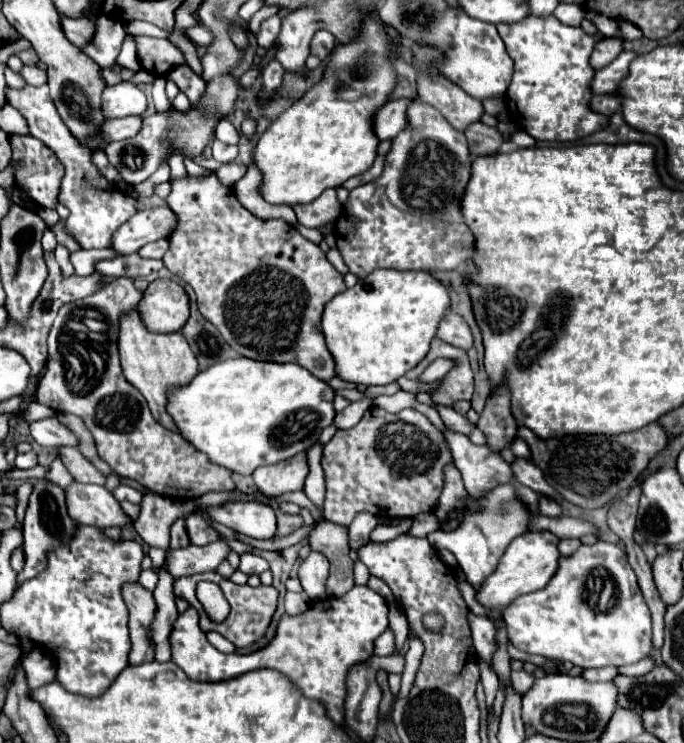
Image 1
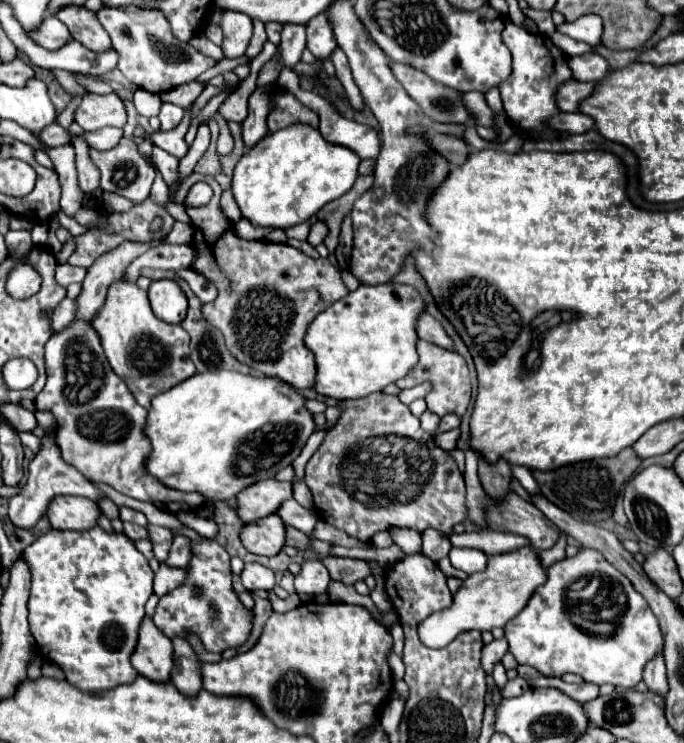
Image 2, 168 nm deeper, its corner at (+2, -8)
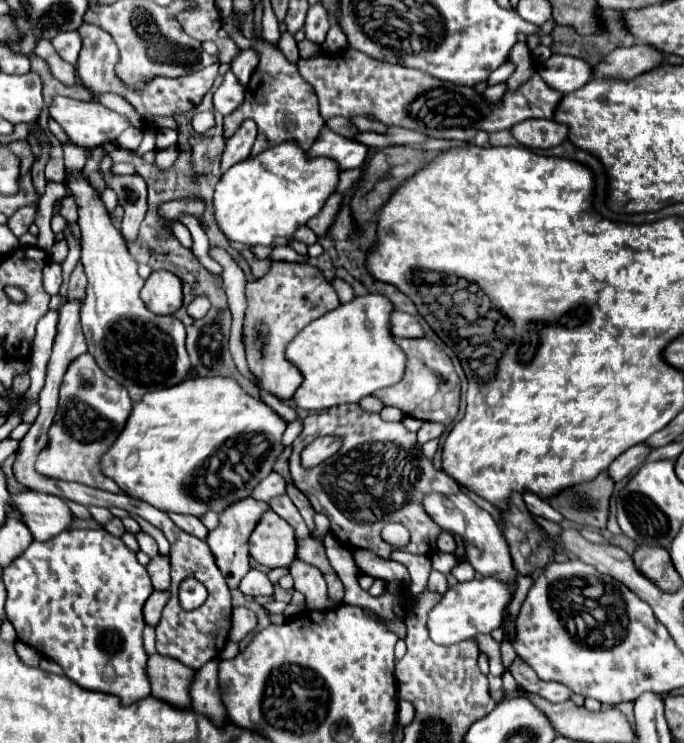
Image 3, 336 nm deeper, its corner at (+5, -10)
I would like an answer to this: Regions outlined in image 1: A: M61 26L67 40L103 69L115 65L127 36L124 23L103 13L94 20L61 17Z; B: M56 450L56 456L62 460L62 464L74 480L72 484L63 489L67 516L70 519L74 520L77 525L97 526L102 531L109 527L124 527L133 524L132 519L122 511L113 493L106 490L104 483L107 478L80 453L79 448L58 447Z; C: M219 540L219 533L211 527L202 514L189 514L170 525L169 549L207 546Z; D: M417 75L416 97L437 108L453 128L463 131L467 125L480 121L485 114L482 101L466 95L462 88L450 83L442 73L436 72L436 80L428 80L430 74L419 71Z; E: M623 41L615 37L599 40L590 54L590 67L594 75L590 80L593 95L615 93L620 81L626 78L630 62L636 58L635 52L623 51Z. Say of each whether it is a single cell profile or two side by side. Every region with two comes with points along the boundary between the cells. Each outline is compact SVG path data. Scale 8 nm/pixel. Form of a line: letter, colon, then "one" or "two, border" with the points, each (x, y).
A: two, border (94, 20), (93, 36), (82, 48)
B: two, border (73, 482), (78, 481), (103, 486)
C: two, border (185, 517), (183, 522), (186, 538), (190, 544)
D: one
E: two, border (622, 51), (608, 63), (595, 71)

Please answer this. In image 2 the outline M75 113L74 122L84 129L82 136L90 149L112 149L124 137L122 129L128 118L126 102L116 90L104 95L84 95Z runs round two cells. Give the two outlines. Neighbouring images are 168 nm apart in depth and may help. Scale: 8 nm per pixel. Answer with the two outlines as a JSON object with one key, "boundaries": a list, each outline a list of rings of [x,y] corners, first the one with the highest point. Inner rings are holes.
{"boundaries":[[[[116,90],[104,95],[84,95],[75,113],[74,122],[84,131],[96,131],[104,127],[124,128],[128,118],[126,102]]],[[[104,127],[96,131],[82,132],[82,136],[85,142],[88,143],[88,147],[94,149],[100,149],[101,151],[109,150],[117,146],[120,143],[120,139],[124,137],[123,128]]]]}

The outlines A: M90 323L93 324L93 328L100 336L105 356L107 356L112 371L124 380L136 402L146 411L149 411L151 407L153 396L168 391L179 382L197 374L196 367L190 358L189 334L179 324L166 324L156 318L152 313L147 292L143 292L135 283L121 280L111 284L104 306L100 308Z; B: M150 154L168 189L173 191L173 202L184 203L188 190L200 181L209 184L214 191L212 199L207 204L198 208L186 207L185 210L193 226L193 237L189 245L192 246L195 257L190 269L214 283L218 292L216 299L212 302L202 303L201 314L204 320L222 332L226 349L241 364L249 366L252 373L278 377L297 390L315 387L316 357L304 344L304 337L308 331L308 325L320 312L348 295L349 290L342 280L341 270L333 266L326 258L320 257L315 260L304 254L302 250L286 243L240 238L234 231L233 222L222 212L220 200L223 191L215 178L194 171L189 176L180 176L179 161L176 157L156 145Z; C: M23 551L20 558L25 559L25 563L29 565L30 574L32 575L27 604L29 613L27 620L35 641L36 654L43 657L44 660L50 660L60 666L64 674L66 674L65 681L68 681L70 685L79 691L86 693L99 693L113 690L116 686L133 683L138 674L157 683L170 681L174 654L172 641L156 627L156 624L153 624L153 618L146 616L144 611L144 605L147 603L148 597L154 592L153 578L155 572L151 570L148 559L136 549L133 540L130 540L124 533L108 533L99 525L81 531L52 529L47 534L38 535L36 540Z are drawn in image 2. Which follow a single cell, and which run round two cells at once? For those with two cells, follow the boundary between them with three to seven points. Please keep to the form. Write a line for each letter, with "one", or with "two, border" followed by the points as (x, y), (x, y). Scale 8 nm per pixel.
A: one
B: one
C: two, border (144, 614), (139, 623), (136, 642), (130, 655), (131, 665), (138, 673)

